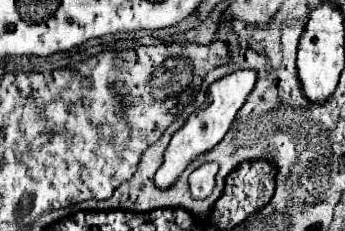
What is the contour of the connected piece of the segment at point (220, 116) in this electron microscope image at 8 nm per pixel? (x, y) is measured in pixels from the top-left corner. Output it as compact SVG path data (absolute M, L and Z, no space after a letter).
M244 69L244 71L234 71L232 75L226 75L226 77L222 77L222 79L218 79L216 83L210 85L210 89L208 89L208 93L206 93L206 101L202 103L202 107L196 109L196 111L188 117L188 121L184 123L184 127L178 129L178 131L172 135L172 141L170 141L166 153L164 153L164 163L162 163L162 167L156 171L156 177L154 177L154 183L156 183L156 187L158 187L160 191L170 189L170 187L178 181L178 177L182 175L182 171L184 171L198 155L202 155L202 153L214 149L214 147L224 139L224 135L228 133L228 129L230 129L230 125L232 125L236 113L238 113L240 107L244 105L246 95L254 89L254 85L256 85L256 71L248 71L248 69Z

